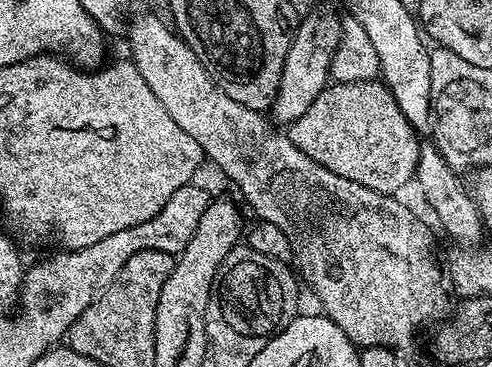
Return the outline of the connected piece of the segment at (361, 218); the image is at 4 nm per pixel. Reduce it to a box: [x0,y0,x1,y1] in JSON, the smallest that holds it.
[128,16,451,350]

